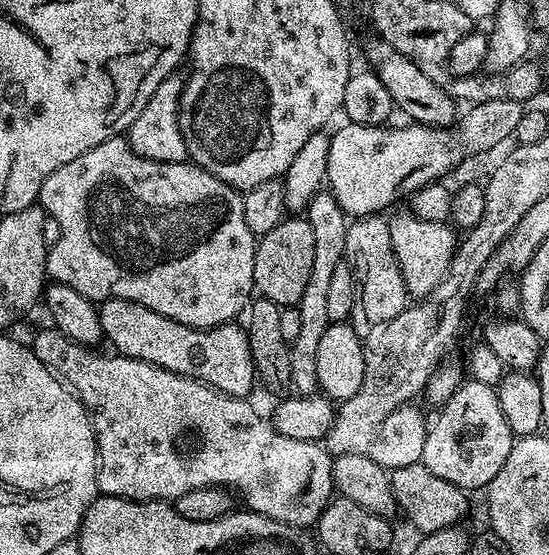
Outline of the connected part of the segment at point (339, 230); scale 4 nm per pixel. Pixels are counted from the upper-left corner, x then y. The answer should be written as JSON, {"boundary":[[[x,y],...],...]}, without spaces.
{"boundary":[[[320,191],[314,195],[305,210],[305,218],[311,225],[314,234],[315,250],[314,262],[311,267],[310,280],[303,289],[303,297],[297,305],[299,309],[300,328],[295,341],[290,344],[289,356],[291,357],[290,386],[296,389],[300,396],[314,394],[318,390],[316,358],[319,353],[320,338],[330,325],[327,317],[328,283],[335,265],[343,261],[346,247],[346,233],[348,231],[348,218],[341,206],[335,201],[333,195],[327,191]]]}

